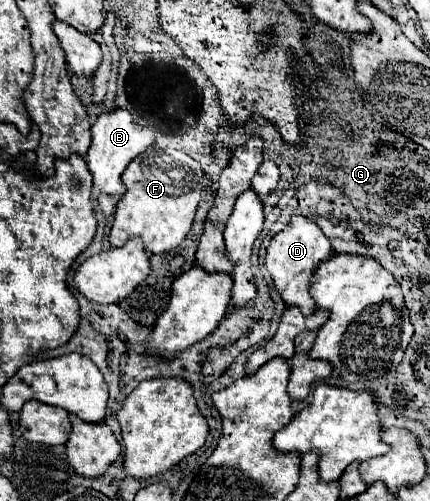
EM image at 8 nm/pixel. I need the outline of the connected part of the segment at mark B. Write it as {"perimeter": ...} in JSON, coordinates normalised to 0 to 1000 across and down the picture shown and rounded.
{"perimeter":[[[267,218],[258,226],[235,226],[226,234],[226,242],[216,246],[212,265],[216,265],[216,281],[212,281],[212,293],[202,305],[202,329],[216,349],[221,373],[240,385],[286,389],[291,377],[286,377],[281,345],[323,305],[333,305],[342,293],[351,293],[360,285],[360,265],[347,253],[319,250],[309,230],[295,218]]]}

